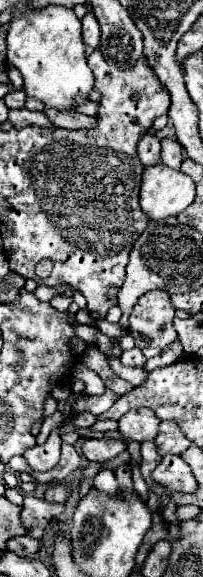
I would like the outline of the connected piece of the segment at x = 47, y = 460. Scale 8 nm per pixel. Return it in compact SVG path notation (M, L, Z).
M54 428L48 436L48 440L42 446L34 446L30 448L30 452L24 454L26 462L30 464L32 470L50 470L58 464L60 460L60 428Z

